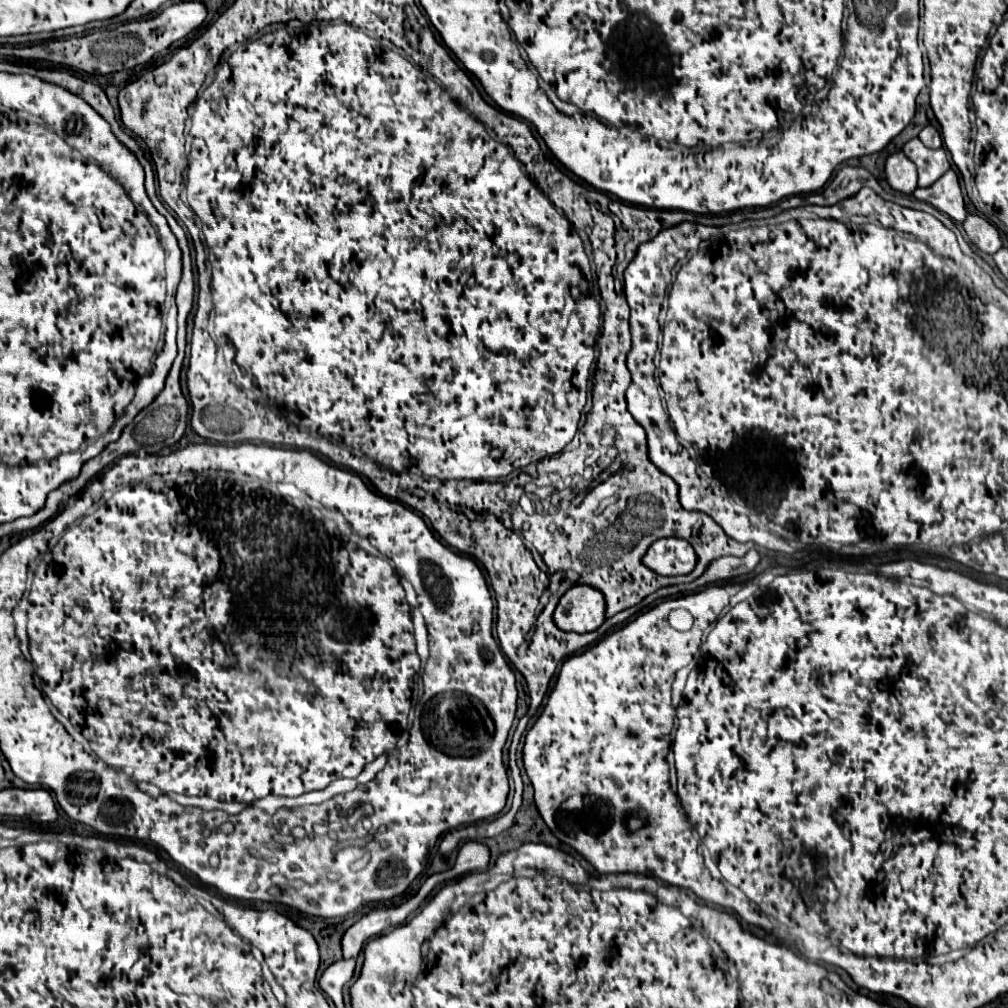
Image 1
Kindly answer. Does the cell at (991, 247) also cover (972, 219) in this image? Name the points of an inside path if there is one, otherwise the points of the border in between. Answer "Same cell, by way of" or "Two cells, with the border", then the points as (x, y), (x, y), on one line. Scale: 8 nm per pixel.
Same cell, by way of (994, 242)

